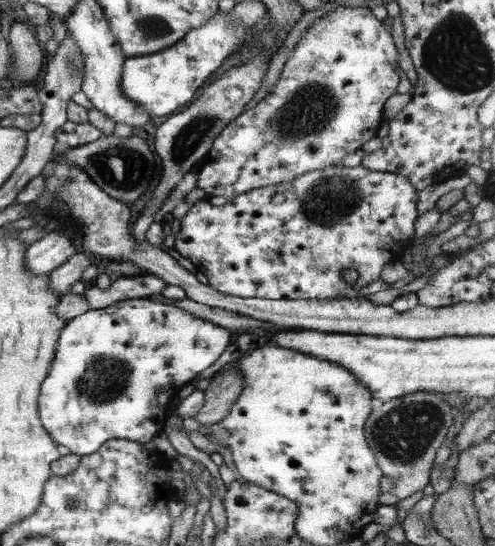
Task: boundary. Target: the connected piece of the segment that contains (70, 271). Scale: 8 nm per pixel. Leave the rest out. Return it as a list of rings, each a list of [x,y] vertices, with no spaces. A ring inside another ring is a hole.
[[[77,251],[64,265],[57,267],[57,270],[48,276],[51,291],[61,296],[69,293],[70,287],[80,281],[83,270],[94,265],[95,258],[95,253]]]

